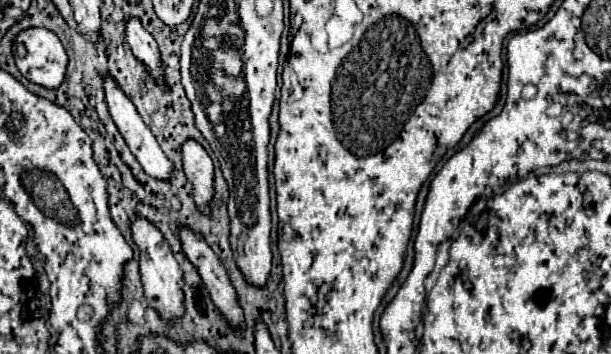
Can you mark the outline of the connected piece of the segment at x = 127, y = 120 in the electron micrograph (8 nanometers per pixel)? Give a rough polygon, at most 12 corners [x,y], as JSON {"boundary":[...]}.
{"boundary":[[104,78],[114,124],[142,170],[172,178],[172,162],[116,80]]}

